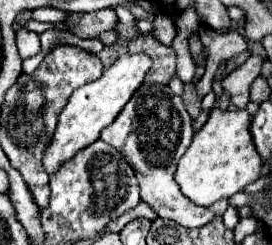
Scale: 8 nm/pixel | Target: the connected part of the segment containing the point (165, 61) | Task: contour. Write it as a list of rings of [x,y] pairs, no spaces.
[[[150,33],[138,35],[138,37],[130,39],[130,41],[126,41],[126,49],[128,51],[142,51],[152,59],[152,67],[144,77],[146,81],[166,85],[168,79],[174,75],[174,69],[176,69],[174,49],[158,43]]]

